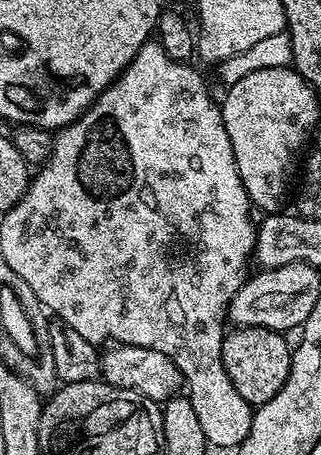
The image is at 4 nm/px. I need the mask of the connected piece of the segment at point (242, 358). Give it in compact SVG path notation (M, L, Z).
M235 327L228 330L223 336L221 345L221 361L225 365L225 373L229 373L229 381L233 381L233 389L245 397L245 401L252 408L259 407L265 401L277 397L281 393L281 387L289 377L291 368L291 349L283 340L278 331L270 331L264 327Z

